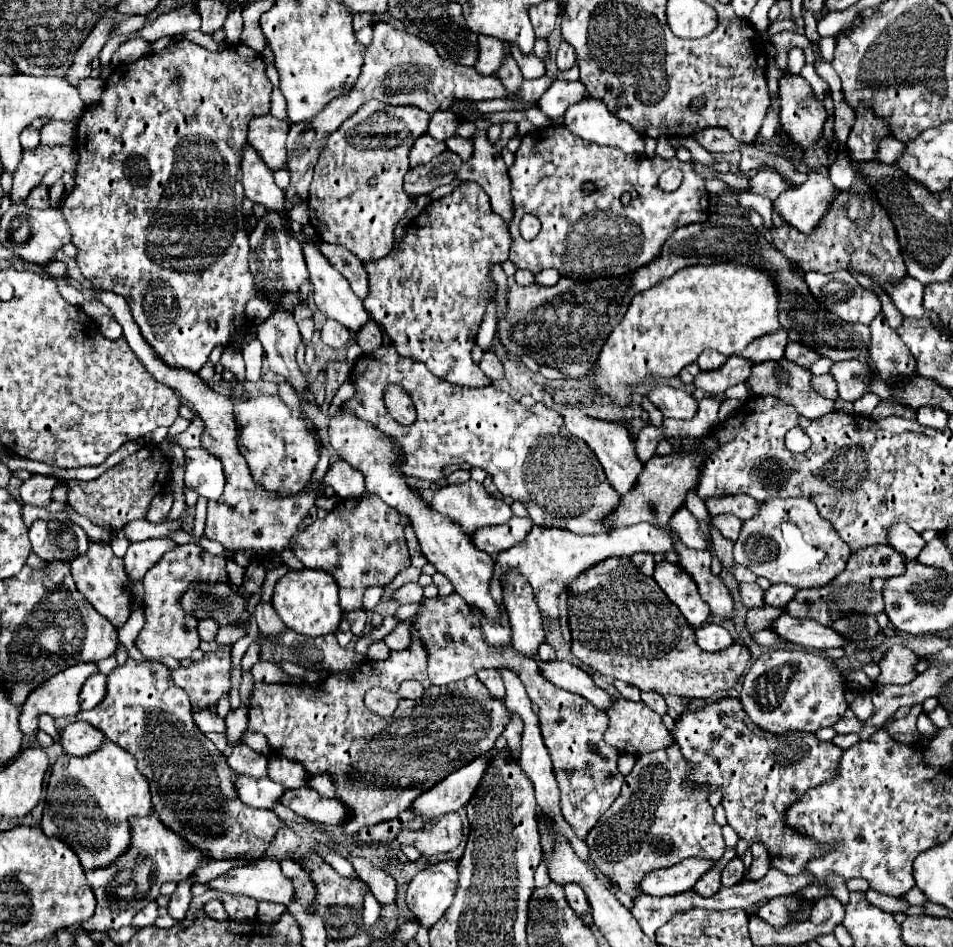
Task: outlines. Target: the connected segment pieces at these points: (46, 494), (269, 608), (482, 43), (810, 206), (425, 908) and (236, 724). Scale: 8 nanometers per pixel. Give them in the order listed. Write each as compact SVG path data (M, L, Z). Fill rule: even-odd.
M33 475L31 479L23 481L21 485L21 499L25 505L39 505L47 507L51 503L51 491L55 487L57 479L47 475Z
M259 601L255 605L255 619L257 619L257 625L259 625L259 631L265 633L267 637L275 637L277 633L281 633L285 629L283 621L277 617L271 601Z
M479 35L479 61L475 63L475 69L483 75L493 75L503 59L503 43L495 37Z
M809 173L807 183L781 193L773 203L773 209L785 223L809 235L819 225L835 197L837 187L825 173Z
M443 861L419 871L407 887L407 907L419 925L435 925L457 889L457 863Z
M241 705L235 713L229 713L227 719L225 719L225 725L227 725L227 731L225 731L227 743L229 745L237 743L241 733L247 729L247 709Z

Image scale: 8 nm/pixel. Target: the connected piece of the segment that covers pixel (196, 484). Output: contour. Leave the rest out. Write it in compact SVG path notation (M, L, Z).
M199 447L187 449L185 461L187 487L193 487L197 493L205 493L207 499L217 499L225 485L225 473L219 459Z

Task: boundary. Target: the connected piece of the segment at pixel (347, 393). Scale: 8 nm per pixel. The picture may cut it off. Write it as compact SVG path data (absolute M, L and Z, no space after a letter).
M351 381L343 383L335 394L328 409L328 416L333 417L343 401L351 399L355 395L355 386Z

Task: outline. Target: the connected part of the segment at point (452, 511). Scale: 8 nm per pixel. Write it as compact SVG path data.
M469 479L467 483L459 483L459 485L445 485L441 487L435 497L431 499L431 509L435 509L437 513L449 517L453 523L457 523L463 531L467 533L475 533L481 527L487 525L499 525L511 519L511 507L507 501L489 495L481 483L475 483L473 479Z

